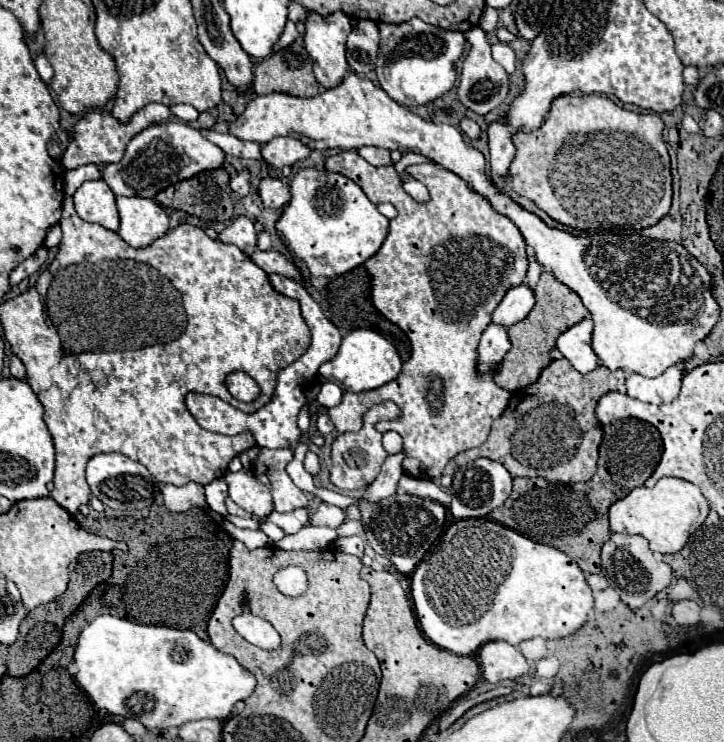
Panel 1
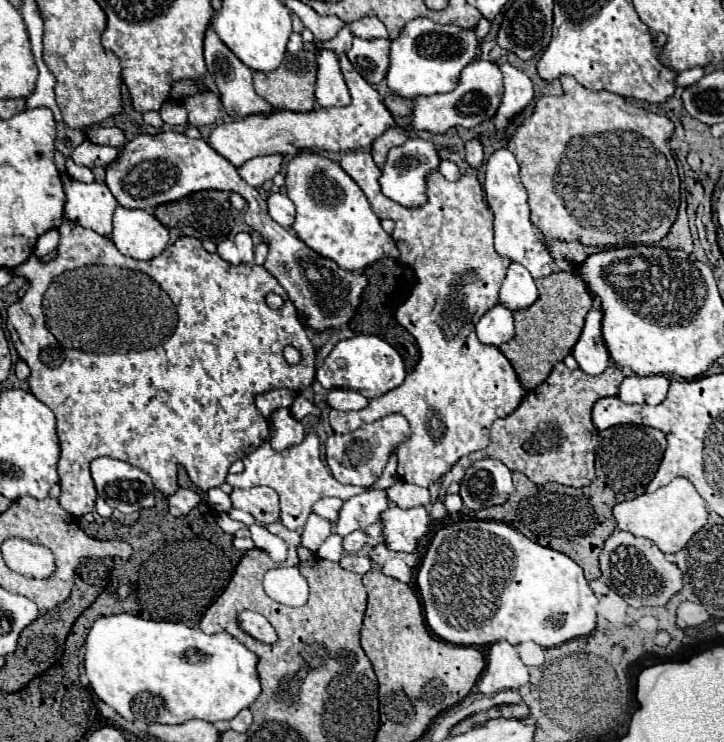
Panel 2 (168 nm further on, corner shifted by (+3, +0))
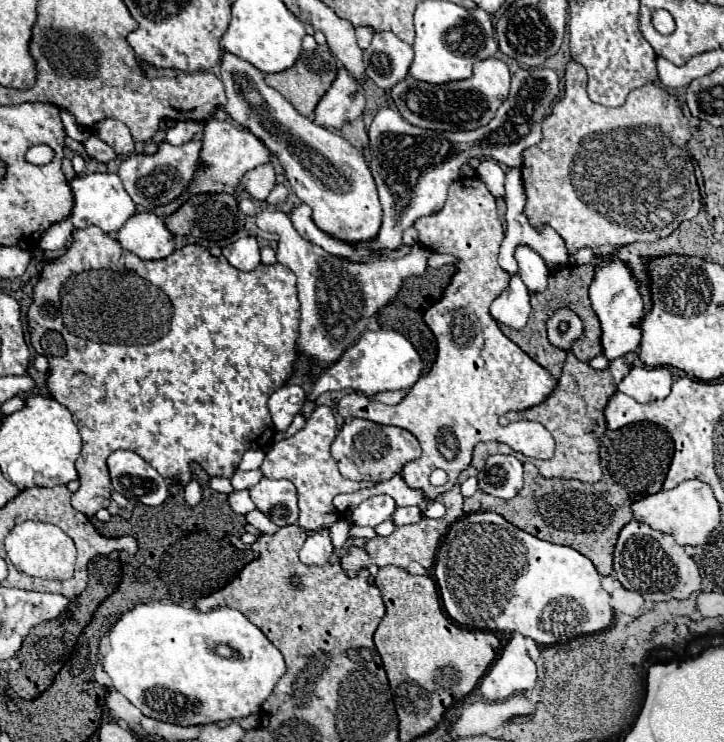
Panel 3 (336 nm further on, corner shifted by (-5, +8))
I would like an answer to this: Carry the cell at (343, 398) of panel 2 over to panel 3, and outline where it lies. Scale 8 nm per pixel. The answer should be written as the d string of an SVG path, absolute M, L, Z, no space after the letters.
M382 392L382 394L374 394L370 398L376 402L382 402L382 404L398 404L402 400L402 396L404 396L404 392Z

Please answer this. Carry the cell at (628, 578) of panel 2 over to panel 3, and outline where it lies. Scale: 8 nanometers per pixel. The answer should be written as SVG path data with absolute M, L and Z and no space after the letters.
M630 520L616 542L614 548L614 576L626 590L636 590L644 600L662 602L672 598L688 598L692 592L700 590L700 572L694 560L684 552L680 544L670 534L652 530L650 526Z

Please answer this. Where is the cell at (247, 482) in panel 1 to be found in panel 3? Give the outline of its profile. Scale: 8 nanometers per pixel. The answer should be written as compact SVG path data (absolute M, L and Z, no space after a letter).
M262 478L250 488L250 498L256 508L278 526L288 526L298 520L296 490L290 480Z

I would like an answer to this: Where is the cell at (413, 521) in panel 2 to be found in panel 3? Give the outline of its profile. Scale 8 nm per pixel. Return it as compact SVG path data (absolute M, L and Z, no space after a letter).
M432 500L432 502L428 502L428 506L424 508L424 512L422 512L422 516L424 518L442 518L444 516L444 504L440 502L440 500Z

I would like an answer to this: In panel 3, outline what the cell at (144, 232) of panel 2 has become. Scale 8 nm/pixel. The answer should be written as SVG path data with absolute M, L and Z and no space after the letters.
M136 210L128 222L118 230L122 248L134 252L144 260L166 258L174 252L174 234L166 228L162 218L154 212Z

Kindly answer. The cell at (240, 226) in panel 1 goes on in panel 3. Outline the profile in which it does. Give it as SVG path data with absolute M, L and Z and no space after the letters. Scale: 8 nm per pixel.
M244 236L222 250L228 262L238 270L254 270L260 264L260 248L254 236Z

